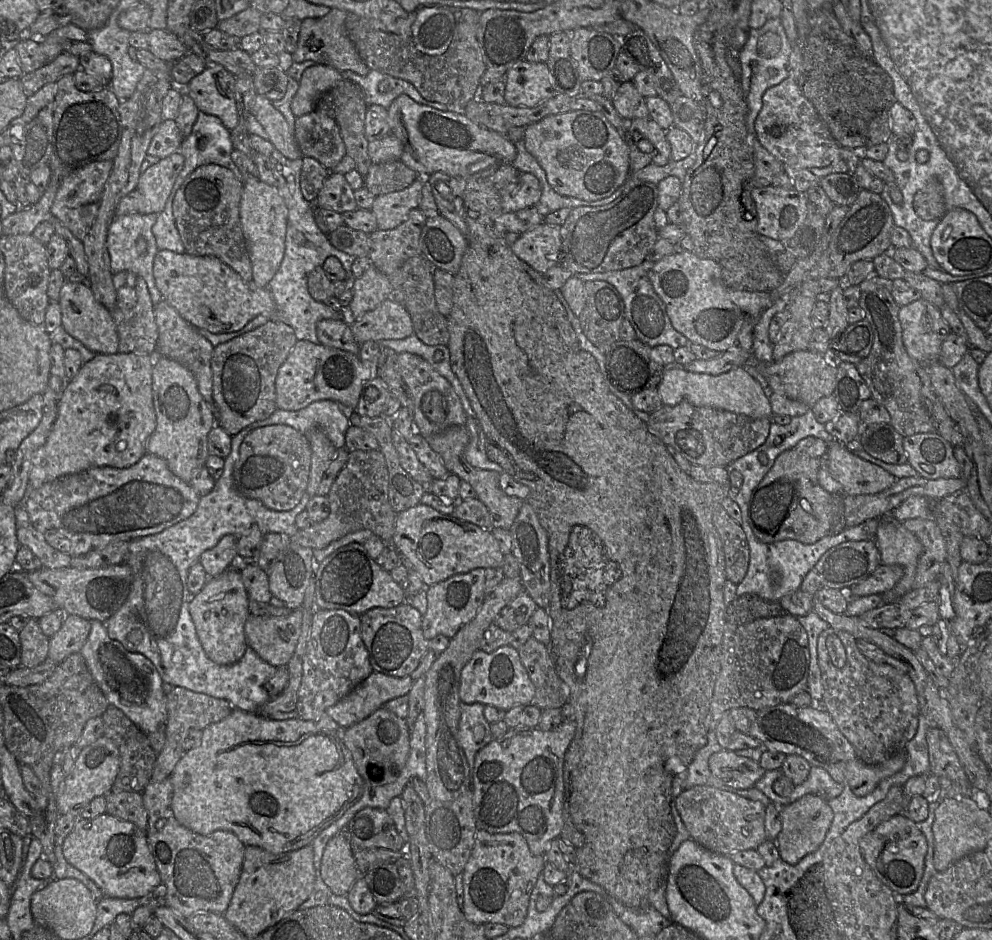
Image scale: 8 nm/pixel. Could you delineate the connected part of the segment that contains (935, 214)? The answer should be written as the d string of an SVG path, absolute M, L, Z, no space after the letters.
M936 177L929 178L915 193L913 208L923 220L941 220L944 216L944 190Z

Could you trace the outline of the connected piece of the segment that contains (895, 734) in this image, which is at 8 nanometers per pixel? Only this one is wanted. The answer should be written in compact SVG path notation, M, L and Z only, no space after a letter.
M828 628L818 638L818 663L821 670L822 705L841 733L853 745L856 756L868 765L878 765L895 753L904 752L906 744L915 737L919 725L920 706L915 683L904 672L888 665L875 663L858 649L856 639L848 632Z

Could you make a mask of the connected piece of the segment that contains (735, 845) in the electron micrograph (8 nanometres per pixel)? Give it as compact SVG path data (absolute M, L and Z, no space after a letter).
M694 786L675 798L676 808L690 837L709 850L724 855L756 849L767 840L765 830L766 805L734 792L712 786Z

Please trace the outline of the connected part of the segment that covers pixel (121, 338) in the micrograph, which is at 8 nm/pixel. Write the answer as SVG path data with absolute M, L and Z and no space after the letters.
M137 276L135 306L122 311L115 307L112 315L118 335L118 353L151 355L156 352L158 329L154 305L145 279Z

